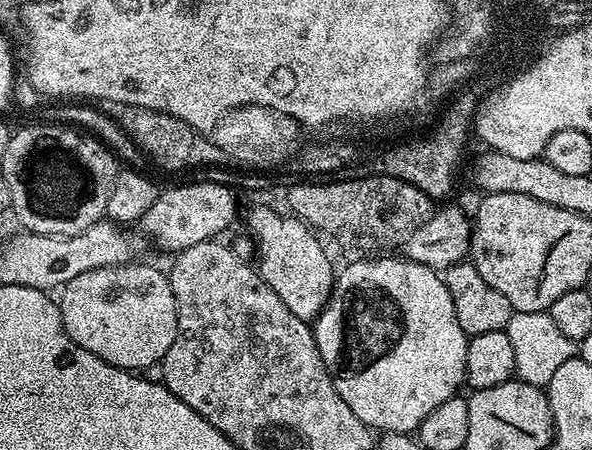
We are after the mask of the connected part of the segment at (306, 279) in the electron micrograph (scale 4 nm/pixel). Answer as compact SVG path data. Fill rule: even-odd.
M254 207L247 217L249 234L260 254L257 256L256 270L262 279L296 317L307 321L317 319L330 299L330 290L334 287L336 267L330 264L319 236L301 219L293 214L281 215L270 207ZM314 235L315 236L314 236ZM262 251L262 256L261 255Z

